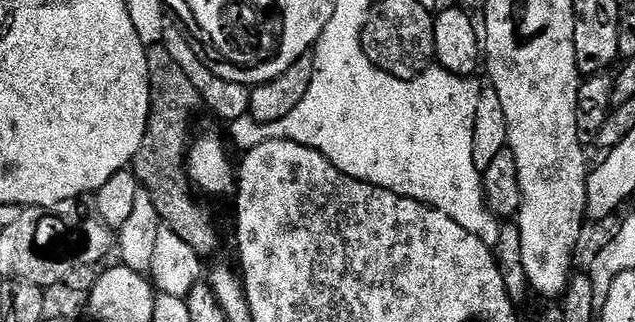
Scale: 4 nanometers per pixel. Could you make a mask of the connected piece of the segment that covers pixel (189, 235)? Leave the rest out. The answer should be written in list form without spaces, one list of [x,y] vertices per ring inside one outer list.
[[[164,43],[148,45],[145,53],[149,75],[149,117],[147,130],[143,134],[143,146],[139,146],[135,154],[131,171],[155,204],[162,225],[175,230],[175,234],[179,234],[179,238],[183,238],[183,242],[187,242],[187,246],[191,246],[191,250],[195,250],[202,258],[209,258],[217,244],[213,220],[209,217],[208,210],[196,200],[198,197],[193,185],[189,183],[189,173],[185,171],[193,115],[203,108],[199,90],[191,86],[191,78],[183,74],[183,69],[175,63],[175,58],[171,58]]]

